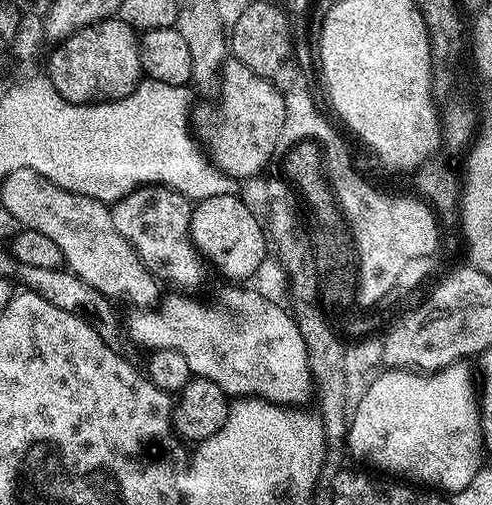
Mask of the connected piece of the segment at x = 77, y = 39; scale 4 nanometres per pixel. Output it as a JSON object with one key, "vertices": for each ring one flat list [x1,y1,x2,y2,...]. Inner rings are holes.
{"vertices":[[119,17,103,18,62,39,51,54,49,77,67,102,98,104,116,102,129,96,141,81,139,68,140,35]]}

